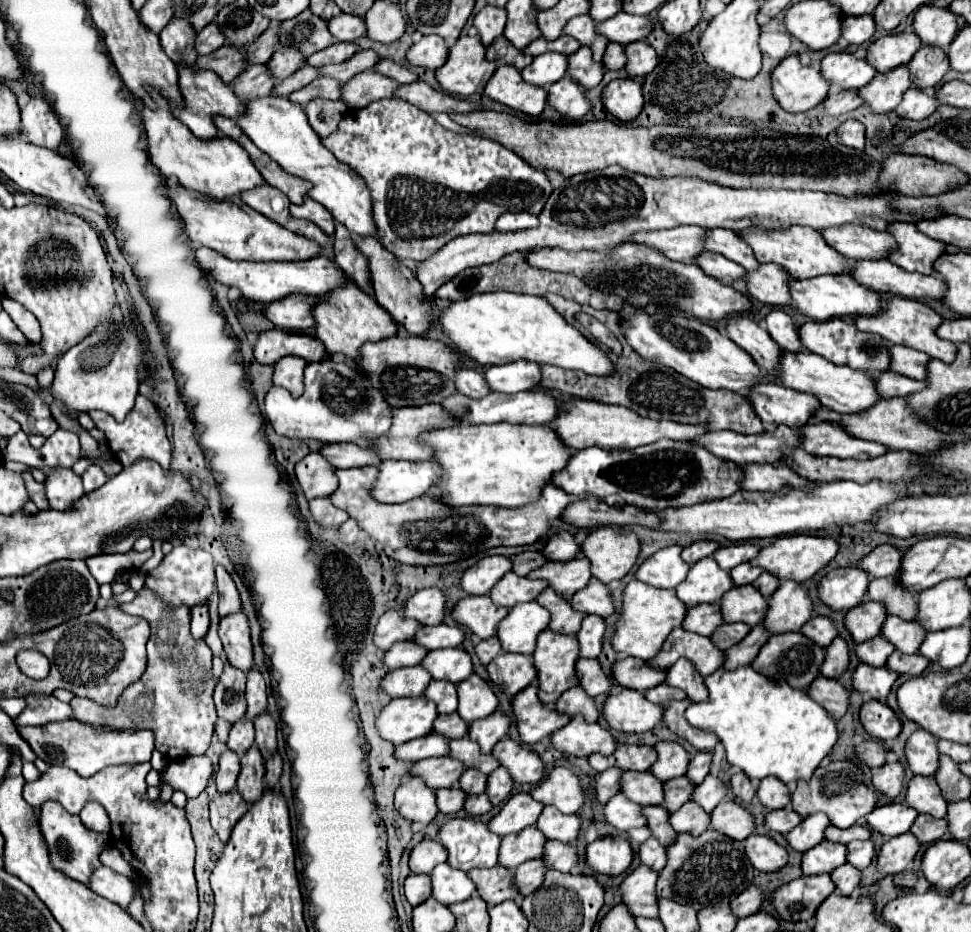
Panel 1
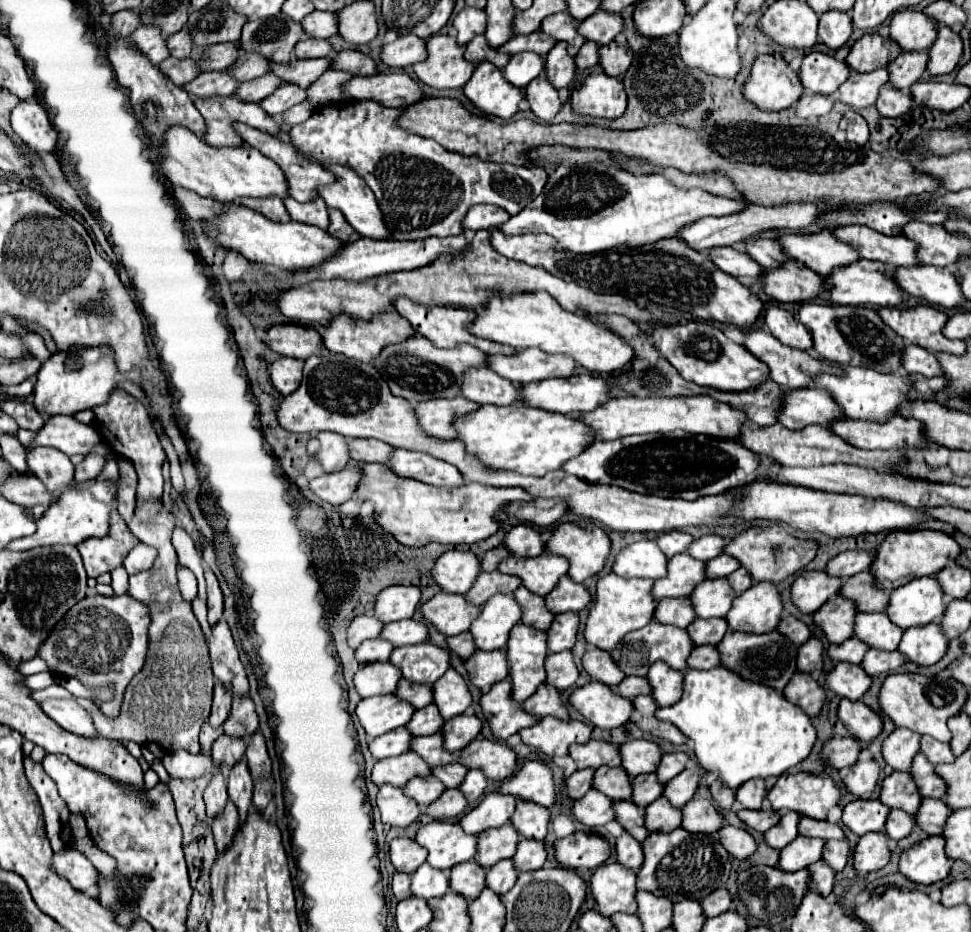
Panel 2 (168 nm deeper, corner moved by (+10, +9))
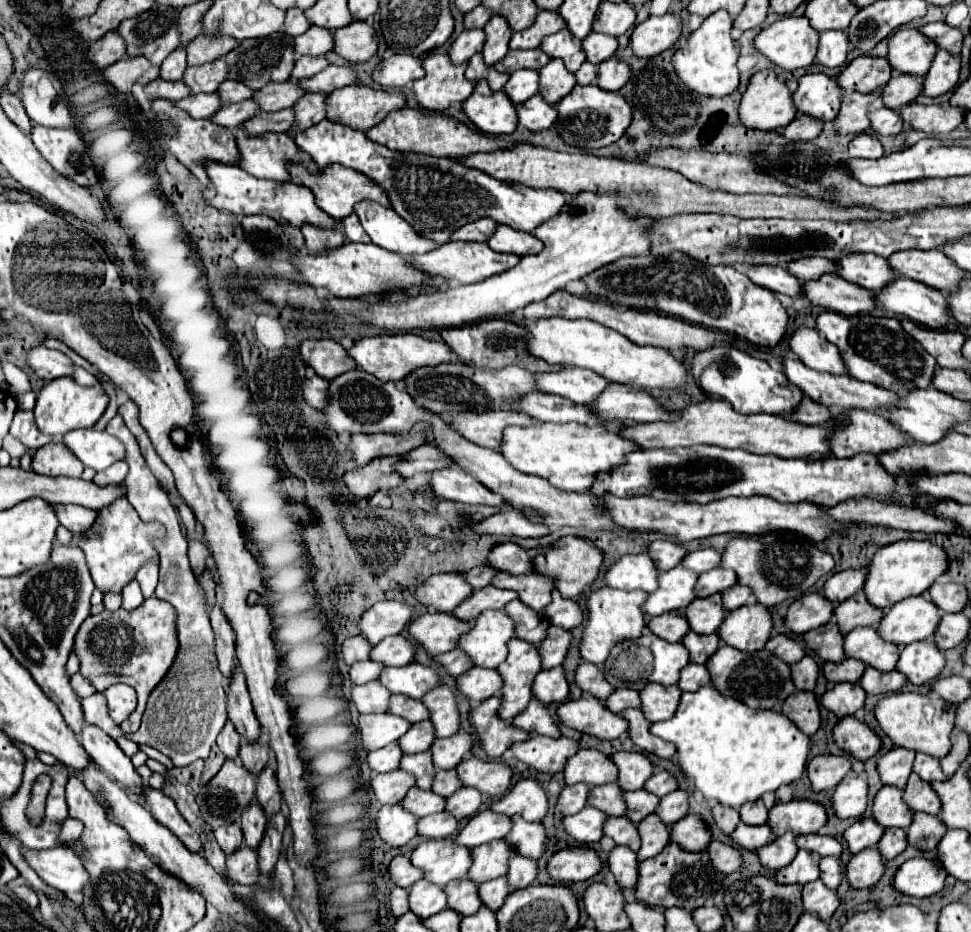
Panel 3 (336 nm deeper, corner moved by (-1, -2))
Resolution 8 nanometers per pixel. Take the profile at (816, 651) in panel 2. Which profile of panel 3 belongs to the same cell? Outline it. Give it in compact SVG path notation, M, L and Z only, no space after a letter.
M812 655L802 657L802 661L792 665L792 681L798 691L812 691L818 679L818 665Z

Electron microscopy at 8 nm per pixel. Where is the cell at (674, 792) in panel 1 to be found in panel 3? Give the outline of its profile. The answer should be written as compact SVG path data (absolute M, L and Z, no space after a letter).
M644 789L624 793L622 797L624 797L624 803L626 803L626 807L628 807L628 809L626 809L626 817L628 817L634 825L638 825L646 815L654 813L654 809L658 807L658 801L660 801L660 799L656 799L656 795L648 793L648 791L644 791Z

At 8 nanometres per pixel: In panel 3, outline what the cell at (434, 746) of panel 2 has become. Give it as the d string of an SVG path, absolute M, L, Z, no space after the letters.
M428 751L416 753L416 755L404 755L404 761L400 761L400 769L408 771L416 779L416 787L420 789L430 789L432 779L434 779L434 765L432 765L432 755Z

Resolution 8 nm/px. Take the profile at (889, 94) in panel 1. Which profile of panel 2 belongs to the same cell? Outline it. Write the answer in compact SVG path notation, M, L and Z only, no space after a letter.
M877 68L873 72L851 72L847 82L839 86L837 98L851 106L851 108L867 108L873 106L877 100L877 94L881 86L889 82L889 70L887 68Z

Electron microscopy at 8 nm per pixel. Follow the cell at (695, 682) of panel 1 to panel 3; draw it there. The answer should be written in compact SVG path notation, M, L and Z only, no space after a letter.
M660 683L646 685L640 691L640 701L642 701L640 711L644 713L644 717L650 723L666 721L668 717L672 717L676 713L680 695L682 695L682 691L676 685L670 685L670 687L664 687Z

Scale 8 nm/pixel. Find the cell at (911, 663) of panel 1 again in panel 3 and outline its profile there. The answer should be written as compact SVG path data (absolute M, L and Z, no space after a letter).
M868 667L864 671L864 675L860 677L860 687L868 693L868 695L886 695L886 693L894 693L900 691L900 687L906 683L906 677L900 671L890 671L890 673L880 673L872 667Z

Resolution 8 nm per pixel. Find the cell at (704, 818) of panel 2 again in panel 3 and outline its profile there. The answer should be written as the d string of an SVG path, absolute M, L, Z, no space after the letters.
M686 815L670 827L670 841L678 843L684 851L704 851L712 835L698 815Z

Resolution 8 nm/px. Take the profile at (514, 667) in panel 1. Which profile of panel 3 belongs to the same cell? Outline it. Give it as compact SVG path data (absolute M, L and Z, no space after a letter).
M472 667L456 679L456 687L472 703L480 703L480 701L484 701L500 691L502 679L500 679L496 669Z

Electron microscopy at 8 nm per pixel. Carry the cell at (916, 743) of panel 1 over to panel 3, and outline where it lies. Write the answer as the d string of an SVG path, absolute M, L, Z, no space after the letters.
M894 747L886 755L878 759L878 775L884 785L892 785L898 789L904 789L908 775L912 773L912 761L914 761L914 751Z

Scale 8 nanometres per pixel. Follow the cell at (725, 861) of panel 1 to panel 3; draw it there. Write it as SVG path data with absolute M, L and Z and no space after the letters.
M668 843L662 853L640 863L636 899L650 907L682 907L686 911L694 911L696 907L712 901L712 895L720 889L722 879L724 875L710 867L706 851L686 853L676 843Z

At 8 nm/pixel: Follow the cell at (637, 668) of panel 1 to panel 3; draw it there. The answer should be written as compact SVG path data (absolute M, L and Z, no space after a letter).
M580 663L574 675L574 683L582 689L582 693L590 693L600 701L606 701L606 697L614 691L612 685L602 677L602 671L592 663Z

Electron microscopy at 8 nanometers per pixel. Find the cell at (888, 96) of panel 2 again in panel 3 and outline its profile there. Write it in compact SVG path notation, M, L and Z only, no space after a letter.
M880 107L878 111L874 111L870 115L870 127L878 133L878 135L898 135L902 131L902 119L898 115L898 111L892 111L888 107Z

